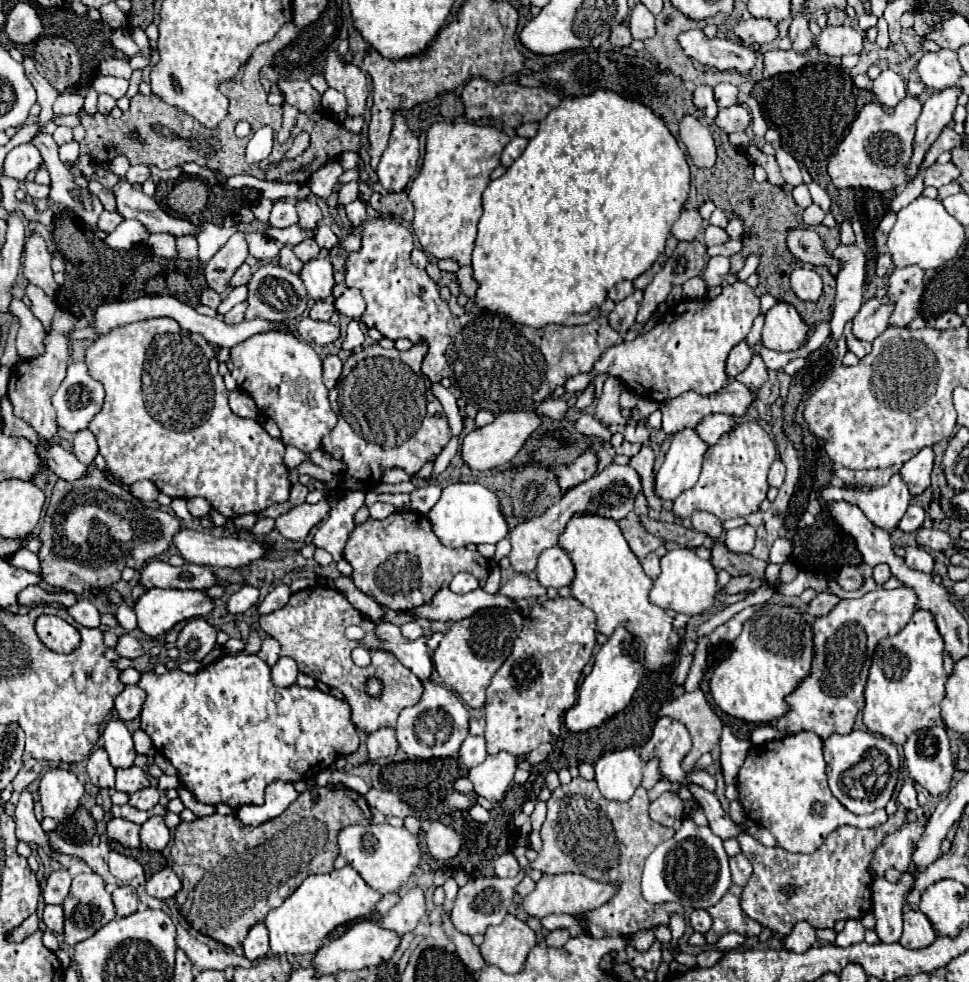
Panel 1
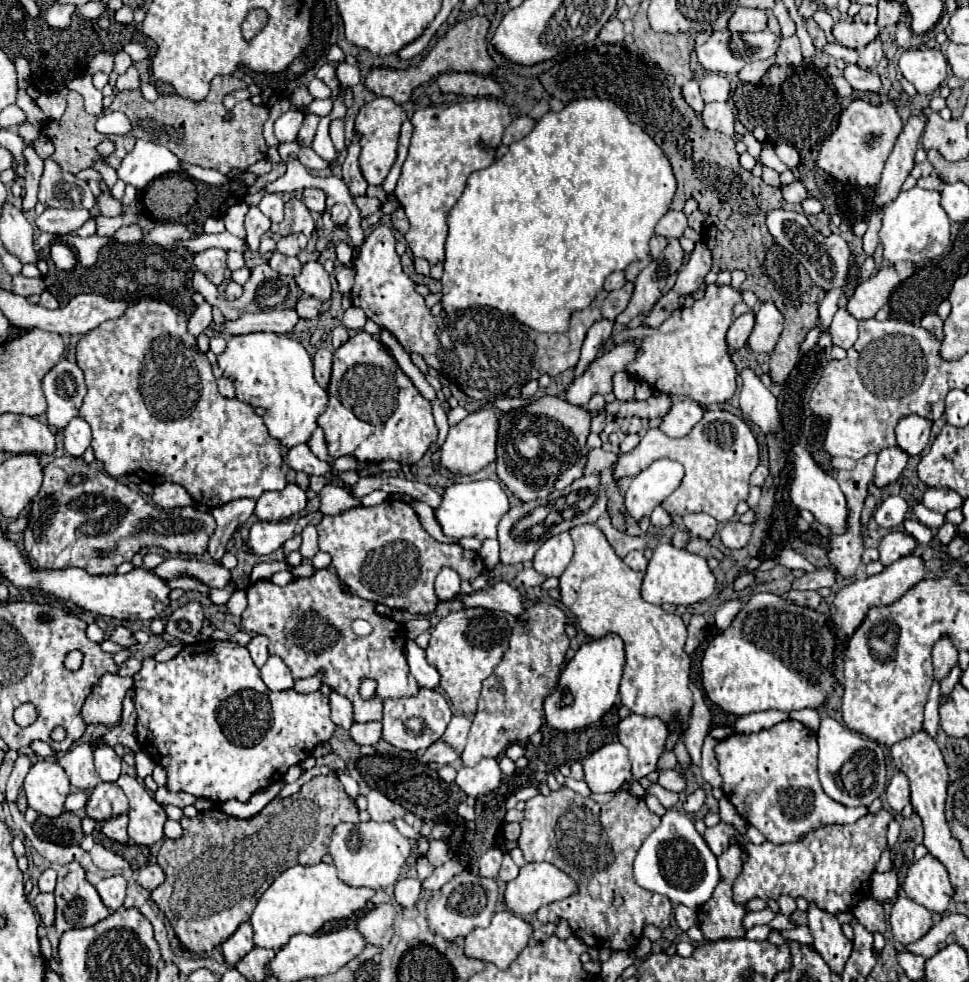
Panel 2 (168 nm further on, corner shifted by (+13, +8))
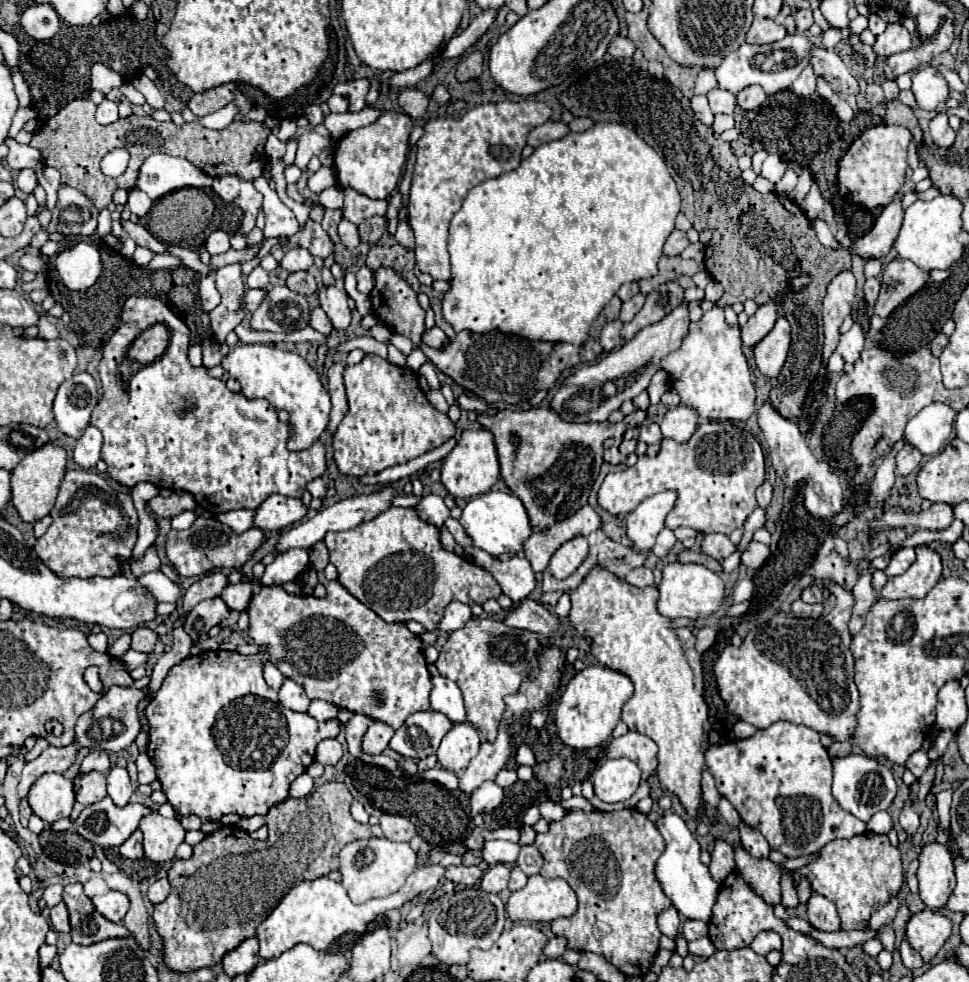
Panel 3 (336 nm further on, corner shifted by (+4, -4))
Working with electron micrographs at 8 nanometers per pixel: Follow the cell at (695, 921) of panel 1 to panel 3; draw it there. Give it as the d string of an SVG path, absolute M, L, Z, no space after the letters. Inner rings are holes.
M686 920L682 926L682 934L688 942L698 940L702 936L708 936L708 924L702 920Z

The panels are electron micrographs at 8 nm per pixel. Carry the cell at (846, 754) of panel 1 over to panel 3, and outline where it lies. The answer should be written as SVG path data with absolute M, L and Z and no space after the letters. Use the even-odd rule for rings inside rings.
M850 752L848 756L836 756L832 758L834 764L834 784L832 784L832 796L836 798L836 802L848 810L850 814L854 814L856 818L868 822L876 812L886 810L894 796L896 796L896 782L892 772L880 764L876 758L864 756L864 754L856 754Z

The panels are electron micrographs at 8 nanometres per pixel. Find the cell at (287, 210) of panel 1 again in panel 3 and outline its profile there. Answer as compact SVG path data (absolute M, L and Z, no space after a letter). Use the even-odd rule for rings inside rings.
M260 176L252 184L256 190L264 192L264 204L262 204L262 210L266 216L264 236L266 238L278 238L278 236L292 236L294 232L298 232L300 224L298 224L296 216L292 214L292 210L286 204L282 204L276 190L270 188L268 180L264 176Z

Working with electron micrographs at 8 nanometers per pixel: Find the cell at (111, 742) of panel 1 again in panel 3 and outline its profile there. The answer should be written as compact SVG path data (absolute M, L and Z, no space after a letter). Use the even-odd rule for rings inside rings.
M114 766L114 768L108 772L106 778L108 778L108 796L112 798L112 802L118 804L118 806L128 804L132 792L134 792L134 786L132 786L132 782L130 782L128 770Z

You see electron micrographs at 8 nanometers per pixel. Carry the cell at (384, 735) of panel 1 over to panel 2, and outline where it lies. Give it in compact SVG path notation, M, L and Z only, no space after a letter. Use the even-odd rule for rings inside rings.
M365 722L365 724L353 724L351 726L351 738L363 746L363 744L377 744L381 738L381 722Z

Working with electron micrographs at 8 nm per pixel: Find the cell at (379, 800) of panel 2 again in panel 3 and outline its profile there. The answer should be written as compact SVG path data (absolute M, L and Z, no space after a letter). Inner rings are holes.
M382 814L380 826L384 830L384 836L394 842L408 842L416 834L414 824L408 818L398 814Z

